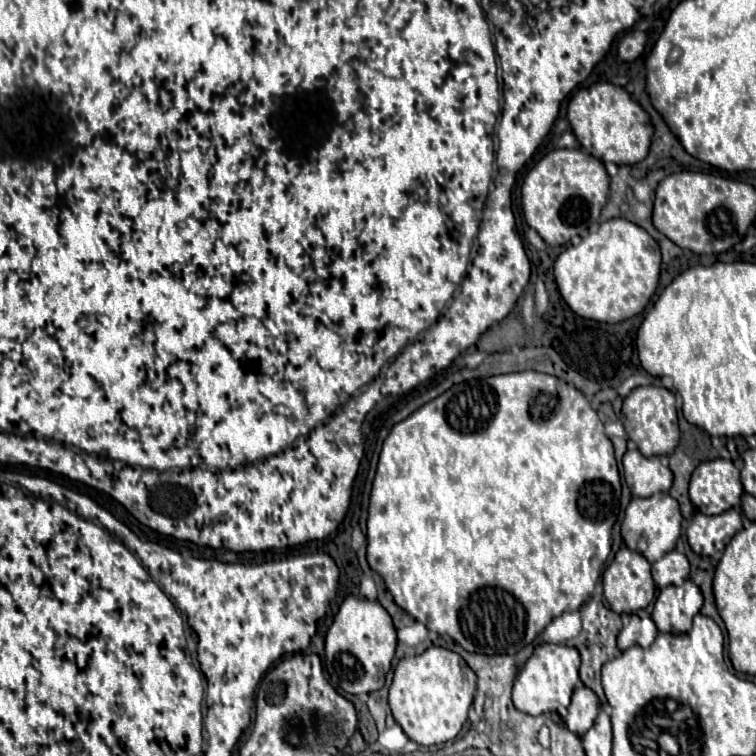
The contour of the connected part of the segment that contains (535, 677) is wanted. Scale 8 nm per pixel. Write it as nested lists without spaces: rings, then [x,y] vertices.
[[[542,644],[538,650],[534,650],[534,654],[528,658],[514,680],[514,706],[530,716],[538,716],[544,712],[558,712],[560,716],[566,716],[572,690],[578,682],[578,668],[580,654],[576,648],[566,644]]]

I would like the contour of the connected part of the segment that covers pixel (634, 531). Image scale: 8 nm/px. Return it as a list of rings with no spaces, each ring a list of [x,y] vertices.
[[[656,492],[650,498],[632,498],[632,502],[626,508],[626,516],[622,520],[622,538],[628,548],[636,548],[640,534],[646,534],[648,548],[644,552],[644,558],[652,564],[652,562],[660,560],[660,556],[664,556],[666,552],[676,548],[676,542],[682,532],[680,524],[682,524],[682,514],[680,514],[678,502],[666,492]]]

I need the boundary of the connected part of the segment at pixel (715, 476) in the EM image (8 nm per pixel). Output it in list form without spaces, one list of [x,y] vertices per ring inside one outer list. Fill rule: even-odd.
[[[716,458],[702,462],[690,480],[690,500],[702,514],[720,514],[724,510],[736,508],[744,488],[740,471],[732,460]]]

